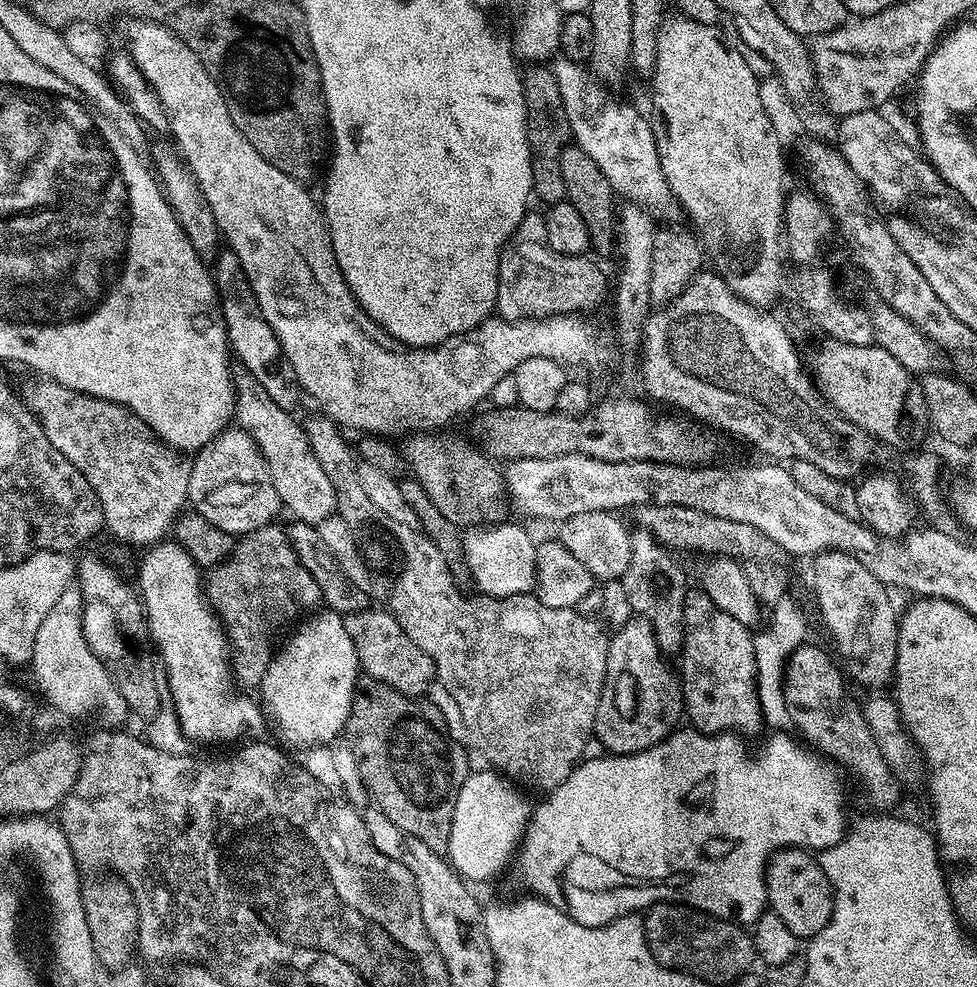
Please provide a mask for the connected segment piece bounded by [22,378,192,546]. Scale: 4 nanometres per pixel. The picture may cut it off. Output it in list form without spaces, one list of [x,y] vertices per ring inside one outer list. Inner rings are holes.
[[[40,378],[35,382],[37,384],[30,385],[22,392],[22,399],[28,411],[40,420],[42,430],[46,438],[50,438],[54,450],[58,450],[58,454],[68,459],[80,471],[82,478],[90,482],[104,515],[104,528],[112,531],[124,544],[151,546],[161,543],[175,525],[176,517],[185,511],[189,503],[192,460],[169,448],[163,440],[148,431],[148,426],[123,404],[75,392],[53,380]]]

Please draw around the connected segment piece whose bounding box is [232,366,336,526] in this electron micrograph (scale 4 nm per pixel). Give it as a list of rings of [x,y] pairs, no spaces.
[[[242,366],[233,367],[232,385],[236,391],[235,423],[243,432],[250,434],[250,438],[254,438],[262,458],[266,458],[270,478],[274,478],[274,490],[278,490],[281,505],[287,511],[289,508],[296,520],[313,526],[329,520],[336,512],[334,486],[330,486],[330,478],[326,478],[326,470],[322,470],[322,462],[318,462],[318,458],[314,458],[314,450],[310,450],[310,442],[308,435],[304,433],[303,423],[297,420],[296,424],[295,418],[292,417],[293,413],[287,408],[278,406],[278,402],[274,402],[274,398],[270,398],[270,394],[266,394],[266,390],[262,390],[262,382],[258,382],[258,378],[254,378],[254,374],[250,374],[250,370],[246,370]]]

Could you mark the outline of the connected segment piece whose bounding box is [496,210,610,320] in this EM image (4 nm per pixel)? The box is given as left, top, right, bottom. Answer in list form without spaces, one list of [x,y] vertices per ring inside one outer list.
[[[529,210],[524,213],[522,222],[516,227],[516,233],[512,236],[511,240],[508,241],[504,246],[504,253],[500,256],[500,281],[498,282],[498,298],[496,299],[496,312],[498,313],[499,319],[501,320],[527,320],[529,318],[543,318],[546,316],[570,316],[573,314],[584,314],[587,313],[587,308],[592,308],[600,299],[604,296],[604,287],[609,287],[610,280],[604,277],[604,272],[595,264],[594,261],[588,260],[587,255],[582,256],[563,256],[558,254],[552,248],[548,247],[547,243],[543,239],[537,238],[537,240],[531,240],[528,237],[528,228],[536,228],[536,230],[543,229],[544,218],[543,215],[538,211]]]

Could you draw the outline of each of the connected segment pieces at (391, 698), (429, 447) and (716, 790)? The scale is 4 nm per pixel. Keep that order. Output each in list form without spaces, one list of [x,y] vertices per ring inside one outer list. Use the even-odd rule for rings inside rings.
[[[364,678],[357,683],[356,692],[352,695],[352,705],[350,706],[350,714],[348,720],[344,724],[342,733],[343,739],[346,741],[346,747],[353,752],[354,762],[357,763],[358,772],[361,780],[365,784],[371,803],[382,810],[382,814],[386,814],[386,818],[390,818],[390,822],[394,822],[394,826],[399,826],[401,830],[406,830],[406,834],[414,834],[414,838],[418,838],[422,842],[426,842],[426,846],[430,846],[430,850],[441,854],[447,853],[448,843],[450,842],[451,823],[454,822],[455,803],[458,800],[459,790],[462,789],[463,783],[466,782],[470,767],[468,765],[465,745],[452,744],[452,740],[448,737],[448,724],[444,721],[444,712],[436,704],[431,704],[431,699],[417,698],[415,696],[407,696],[398,690],[394,690],[390,686],[386,686],[380,680]]]
[[[420,430],[409,435],[402,444],[402,455],[410,469],[411,475],[426,490],[426,498],[442,510],[442,514],[457,526],[492,526],[501,519],[506,506],[505,482],[501,469],[494,463],[492,457],[484,455],[475,443],[467,444],[456,436],[451,436],[448,430]]]
[[[691,726],[671,732],[662,742],[650,746],[646,752],[635,752],[629,756],[599,754],[593,760],[581,759],[571,774],[557,788],[551,789],[540,805],[531,809],[528,826],[515,853],[514,864],[520,867],[520,880],[529,888],[533,897],[542,899],[562,910],[574,922],[582,926],[597,928],[614,922],[620,916],[643,913],[653,904],[683,904],[707,916],[731,921],[741,926],[755,925],[756,919],[768,908],[768,895],[764,881],[764,868],[773,852],[778,848],[803,848],[819,850],[834,846],[843,838],[844,824],[844,780],[841,769],[801,742],[795,735],[787,736],[784,730],[777,731],[761,746],[760,752],[752,753],[745,741],[734,732],[709,734],[697,732]]]

